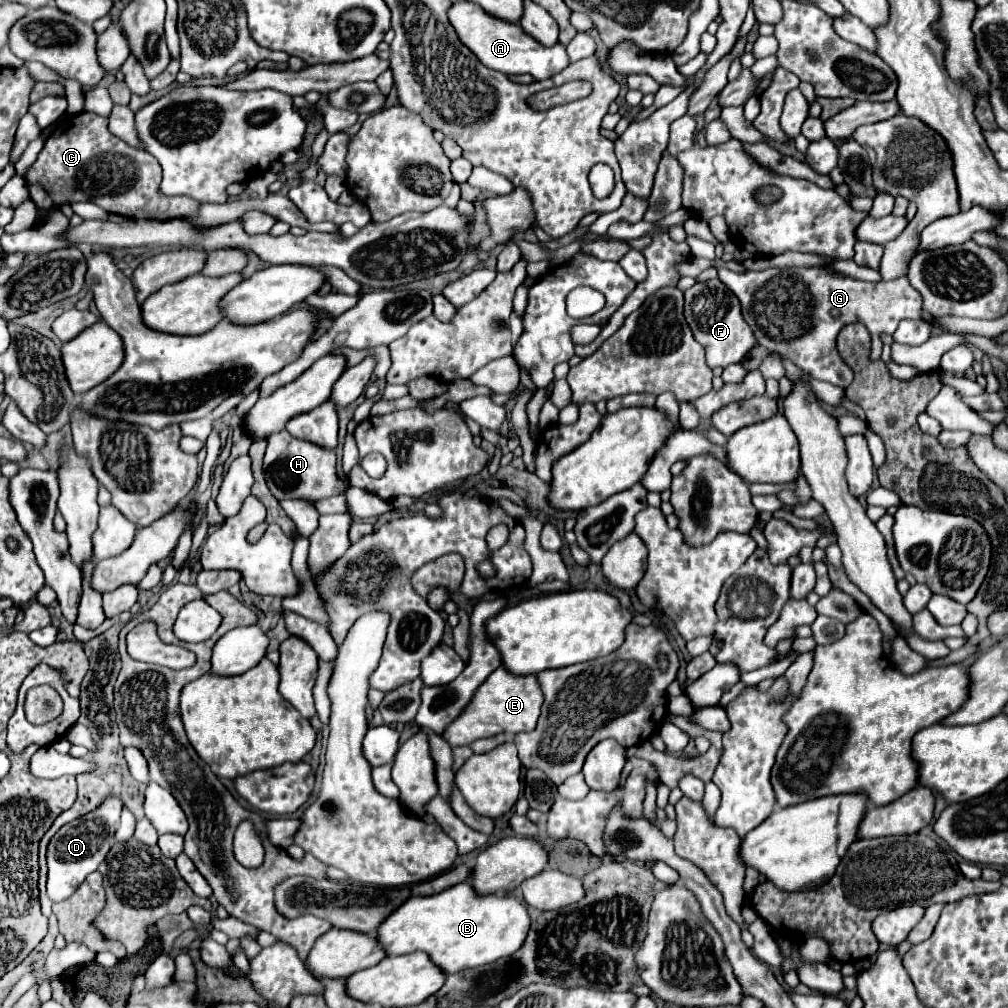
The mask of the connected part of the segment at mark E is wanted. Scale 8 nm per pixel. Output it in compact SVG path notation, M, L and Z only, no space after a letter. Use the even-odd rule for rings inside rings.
M501 665L477 689L469 707L463 711L461 717L457 717L445 729L443 737L445 741L449 741L451 747L459 747L459 745L469 745L475 739L483 739L497 733L517 735L521 731L533 731L541 713L541 705L543 705L543 691L537 681L537 675L515 675Z

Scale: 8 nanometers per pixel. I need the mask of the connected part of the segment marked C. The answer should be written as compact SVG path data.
M89 111L63 117L47 137L37 161L25 173L31 201L37 207L37 227L45 225L55 209L75 201L91 201L109 213L129 219L167 221L195 213L199 203L191 197L179 195L165 201L159 193L161 177L161 165L151 153L129 147L107 129L105 117Z

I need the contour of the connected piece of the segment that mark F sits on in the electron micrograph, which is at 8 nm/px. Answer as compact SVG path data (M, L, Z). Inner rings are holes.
M719 279L695 283L691 289L685 291L685 319L693 331L693 337L705 347L707 365L711 369L741 363L747 353L757 347L757 339L751 327L741 317L739 299Z

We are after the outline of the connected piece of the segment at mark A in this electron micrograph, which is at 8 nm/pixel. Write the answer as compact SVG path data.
M455 1L449 9L449 21L457 29L457 35L461 41L479 57L481 63L485 63L489 69L501 71L505 75L515 73L529 73L537 81L549 79L555 73L563 71L569 65L567 47L563 43L555 43L551 47L543 47L537 39L533 39L529 33L523 31L519 23L509 23L503 19L497 19L483 11L477 3L469 1Z

